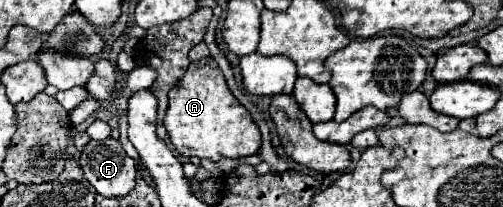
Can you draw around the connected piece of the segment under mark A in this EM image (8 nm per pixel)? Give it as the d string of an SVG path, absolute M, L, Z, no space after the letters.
M210 57L190 63L186 75L174 87L174 99L168 103L164 127L176 151L184 157L208 157L212 161L220 161L220 157L238 159L256 155L262 145L258 125L232 95L218 63Z

